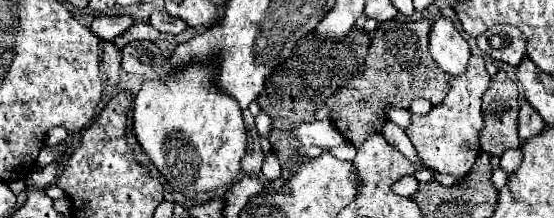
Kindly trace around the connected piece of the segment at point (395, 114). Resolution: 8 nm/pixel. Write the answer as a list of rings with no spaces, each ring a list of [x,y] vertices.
[[[390,107],[390,109],[386,111],[386,115],[388,115],[388,119],[390,119],[392,123],[400,125],[402,129],[410,125],[410,111],[406,111],[406,109],[396,109],[396,107]]]

